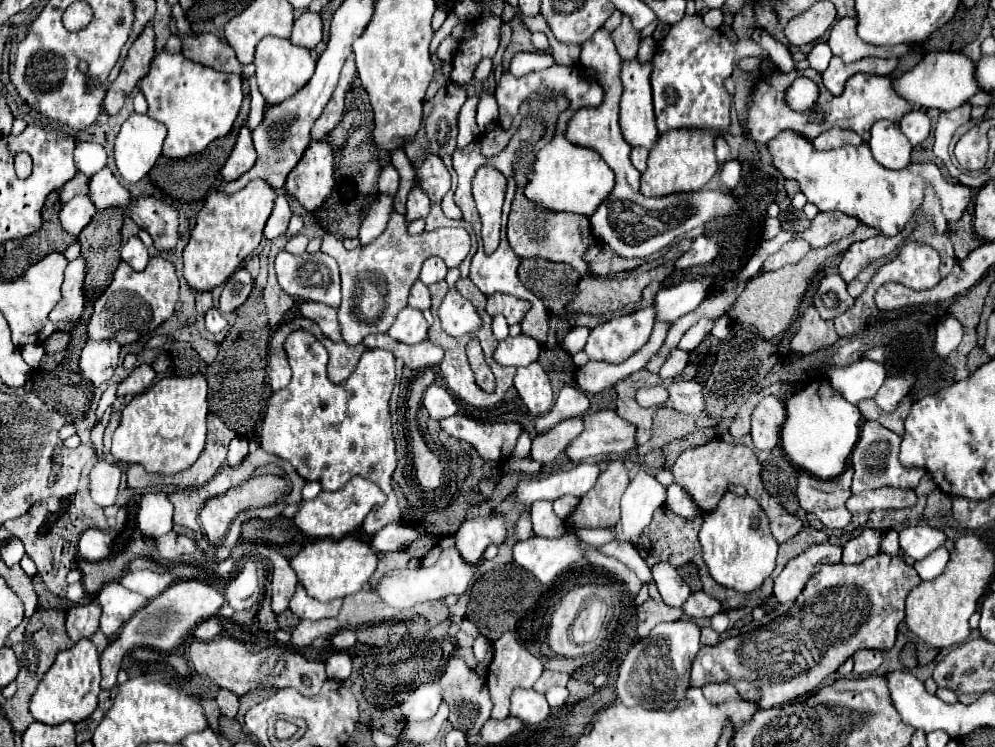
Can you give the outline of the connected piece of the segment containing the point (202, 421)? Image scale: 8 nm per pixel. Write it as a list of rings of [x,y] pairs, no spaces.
[[[164,377],[148,387],[144,393],[124,407],[120,427],[112,437],[112,457],[120,463],[142,463],[150,473],[178,473],[188,469],[206,441],[206,379],[192,377]]]

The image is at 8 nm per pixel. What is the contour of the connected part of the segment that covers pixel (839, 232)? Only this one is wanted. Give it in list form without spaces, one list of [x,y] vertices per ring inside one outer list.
[[[828,211],[828,213],[818,213],[816,219],[812,219],[810,227],[804,233],[798,233],[798,237],[810,241],[812,247],[826,247],[834,241],[840,241],[848,233],[854,233],[860,221],[854,217],[848,217],[840,211]]]

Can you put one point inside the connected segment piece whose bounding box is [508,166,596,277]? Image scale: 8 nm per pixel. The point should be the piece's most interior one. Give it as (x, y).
(558, 236)

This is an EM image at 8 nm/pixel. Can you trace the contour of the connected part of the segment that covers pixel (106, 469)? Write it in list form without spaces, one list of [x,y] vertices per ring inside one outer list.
[[[100,459],[90,471],[90,497],[100,507],[114,505],[120,487],[120,465]]]

